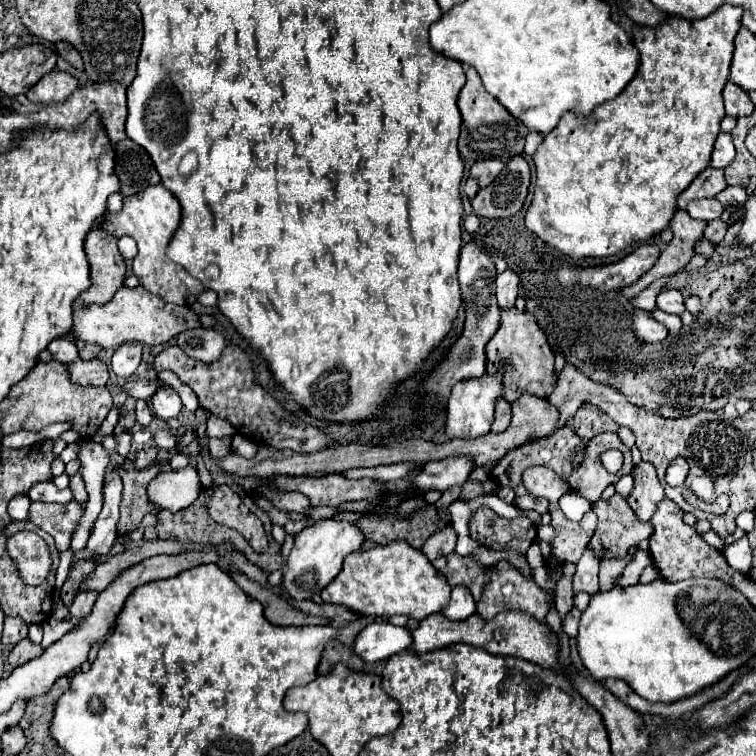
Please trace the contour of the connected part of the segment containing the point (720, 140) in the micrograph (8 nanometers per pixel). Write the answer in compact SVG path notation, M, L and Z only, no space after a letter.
M721 132L715 142L715 150L711 156L711 166L713 168L727 168L735 158L735 146L731 142L731 134Z

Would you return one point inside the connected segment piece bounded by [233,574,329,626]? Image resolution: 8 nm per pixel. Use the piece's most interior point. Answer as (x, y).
(277, 610)

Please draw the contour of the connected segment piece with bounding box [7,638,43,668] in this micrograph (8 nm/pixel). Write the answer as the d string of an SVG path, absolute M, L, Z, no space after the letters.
M25 638L19 644L15 644L15 648L7 656L7 662L9 662L11 668L17 668L17 666L21 666L21 664L33 660L33 658L39 658L41 652L43 652L41 646L35 646L35 644L31 644L29 638Z

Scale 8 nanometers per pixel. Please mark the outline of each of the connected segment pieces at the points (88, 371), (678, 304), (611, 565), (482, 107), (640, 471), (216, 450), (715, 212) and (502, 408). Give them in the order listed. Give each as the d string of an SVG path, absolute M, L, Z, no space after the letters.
M75 360L69 366L71 380L83 386L105 386L109 380L109 366L101 360Z
M665 290L657 296L657 306L663 312L681 316L685 312L685 296L679 290Z
M603 560L601 568L599 568L601 592L607 592L619 584L623 568L625 568L625 560Z
M473 66L465 68L467 82L459 94L459 110L461 110L461 134L459 134L459 152L463 158L469 160L485 160L485 158L501 158L509 160L515 154L523 152L525 138L529 130L513 116L483 88L481 78Z
M647 462L637 464L633 468L633 478L635 478L635 488L627 502L641 522L649 522L657 510L657 504L665 498L665 490L657 480L653 464Z
M225 437L222 439L210 438L208 443L210 454L215 458L225 457L227 454L230 453L231 442L231 437Z
M693 200L687 206L687 214L695 220L717 220L723 212L723 204L719 200Z
M499 398L495 404L495 422L493 422L493 432L503 432L507 424L511 422L511 404L507 400Z

